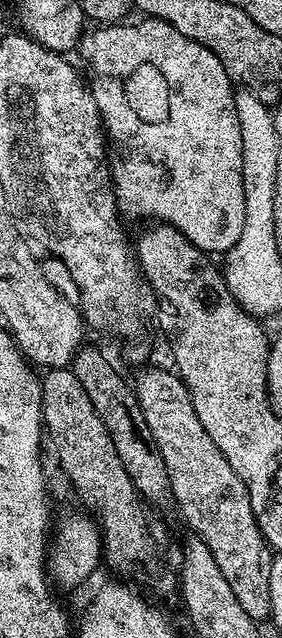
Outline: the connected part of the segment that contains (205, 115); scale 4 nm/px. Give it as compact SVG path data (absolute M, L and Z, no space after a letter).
M149 18L139 19L139 24L119 22L105 26L94 26L91 30L83 31L82 39L78 42L77 51L82 52L82 60L90 71L88 87L94 95L96 106L102 115L102 127L108 141L108 163L110 178L114 185L114 196L118 199L118 211L126 216L151 216L154 222L171 224L188 242L192 242L199 250L207 254L225 254L240 238L240 230L244 230L244 174L242 173L242 147L240 146L240 122L236 118L235 85L232 83L226 67L204 46L192 42L180 30L168 26L163 20Z

